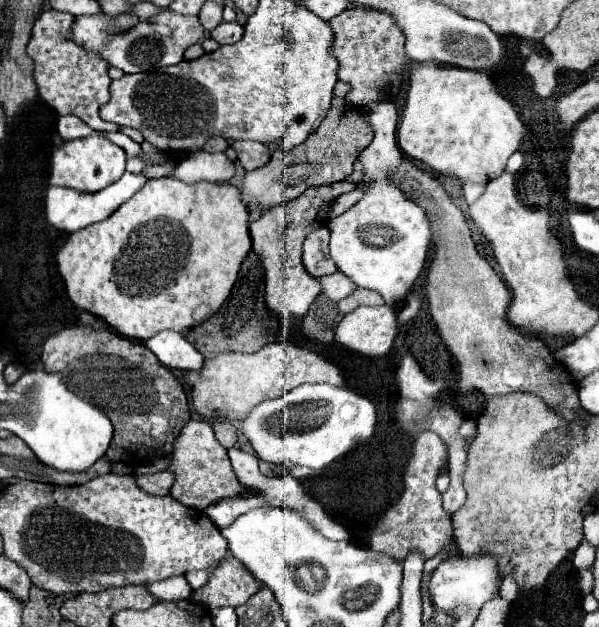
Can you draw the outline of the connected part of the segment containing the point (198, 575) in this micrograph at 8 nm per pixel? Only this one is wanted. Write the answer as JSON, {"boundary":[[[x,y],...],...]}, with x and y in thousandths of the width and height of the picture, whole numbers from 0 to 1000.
{"boundary":[[[356,896],[352,906],[339,906],[339,909],[319,909],[319,912],[312,912],[309,922],[312,922],[316,935],[319,935],[322,941],[339,938],[339,935],[349,928],[349,919],[352,919],[352,912],[356,912],[362,903],[366,903],[366,896]]]}

